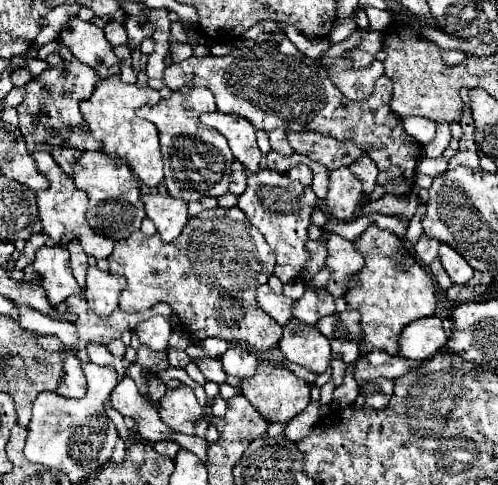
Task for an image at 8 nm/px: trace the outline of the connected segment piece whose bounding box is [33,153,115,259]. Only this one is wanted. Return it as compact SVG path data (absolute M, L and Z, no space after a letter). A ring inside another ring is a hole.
M33 153L33 159L37 161L37 167L41 169L41 173L45 173L45 177L49 177L49 183L51 183L51 187L49 187L47 191L37 193L39 219L41 219L43 231L53 239L55 245L61 245L63 237L65 237L67 233L73 233L75 239L81 243L81 247L85 249L87 255L93 255L95 259L109 257L111 251L113 251L115 239L105 237L105 235L99 235L99 233L93 233L93 229L89 227L87 217L85 217L87 205L89 205L87 193L81 191L81 189L77 189L77 187L73 185L73 179L61 171L61 167L55 163L55 159L53 159L49 153Z

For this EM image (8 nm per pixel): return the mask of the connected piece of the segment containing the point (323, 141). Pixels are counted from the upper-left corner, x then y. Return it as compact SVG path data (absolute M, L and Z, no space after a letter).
M289 131L287 141L295 149L295 153L307 155L309 159L325 165L329 171L339 169L343 165L349 167L363 153L367 153L361 145L353 141L337 141L331 135L325 135L319 131L313 131L313 133L311 131L303 131L303 133Z

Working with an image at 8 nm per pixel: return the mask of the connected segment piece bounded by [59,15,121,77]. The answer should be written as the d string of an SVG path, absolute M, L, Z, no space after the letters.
M71 15L69 21L63 25L59 39L71 49L71 53L95 69L99 77L111 77L119 73L119 59L113 53L109 41L105 41L103 29L91 21L79 19L79 15Z

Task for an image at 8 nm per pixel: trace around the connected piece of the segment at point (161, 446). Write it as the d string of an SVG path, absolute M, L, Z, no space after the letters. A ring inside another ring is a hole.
M161 441L161 443L155 443L153 447L155 447L155 451L157 451L159 455L169 457L169 459L175 459L177 453L181 451L181 447L179 447L177 443L173 443L173 441Z

